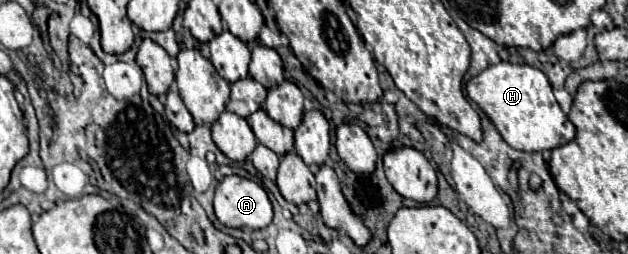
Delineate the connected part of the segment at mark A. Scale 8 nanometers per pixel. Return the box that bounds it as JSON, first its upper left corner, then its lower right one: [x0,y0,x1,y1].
[214,176,272,228]

